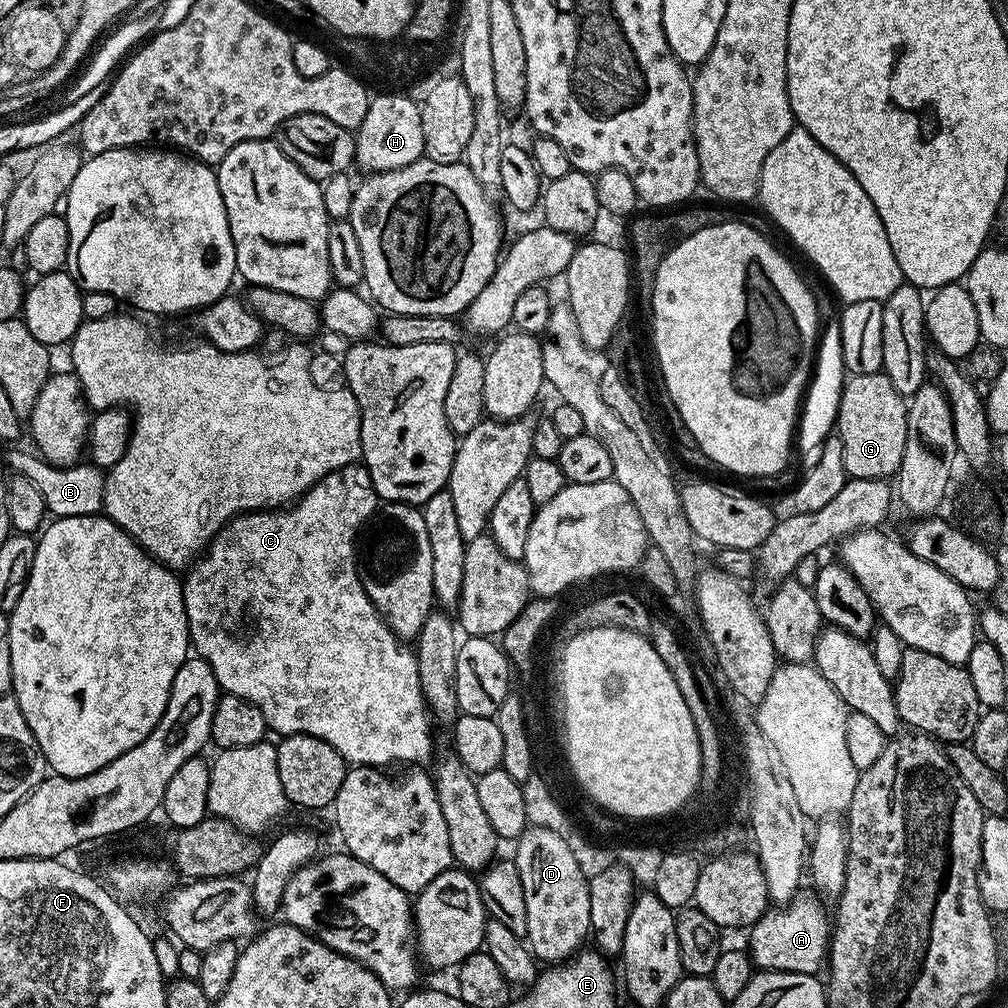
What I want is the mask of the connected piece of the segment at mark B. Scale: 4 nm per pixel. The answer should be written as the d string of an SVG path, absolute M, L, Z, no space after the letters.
M12 446L6 454L6 462L11 473L29 478L42 493L43 501L49 513L62 517L84 517L99 515L103 511L105 494L105 473L91 462L77 462L67 467L53 465L33 451L26 451L20 446Z

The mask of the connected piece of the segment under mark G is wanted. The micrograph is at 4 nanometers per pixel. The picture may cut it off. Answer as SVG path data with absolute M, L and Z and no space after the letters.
M883 371L861 376L849 375L841 390L840 405L837 410L834 432L842 438L843 458L846 470L853 480L883 480L892 478L900 471L902 450L906 450L906 430L908 429L908 405L905 397L894 390L894 382L884 376Z

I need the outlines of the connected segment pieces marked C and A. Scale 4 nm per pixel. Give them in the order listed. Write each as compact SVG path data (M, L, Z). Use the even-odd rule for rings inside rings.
M357 462L326 474L306 495L291 506L233 516L224 525L224 529L212 539L212 543L204 549L199 559L187 569L188 577L186 575L183 577L188 638L195 655L208 663L210 670L214 670L214 678L220 683L221 689L229 696L237 696L253 704L273 733L280 732L281 737L310 734L314 738L322 738L330 742L330 746L334 746L338 754L342 754L342 758L352 766L379 769L388 766L384 764L424 766L434 756L434 753L432 754L434 724L430 719L428 704L424 700L422 682L419 681L415 651L407 643L401 642L396 633L388 627L360 581L356 535L359 532L361 535L362 529L373 519L377 508L378 497L368 469L363 463Z
M797 895L796 899L787 906L776 906L764 913L762 919L753 924L747 933L747 951L752 957L752 963L757 969L773 972L793 972L794 974L817 975L825 967L830 956L830 912L824 909L825 901L819 895Z

